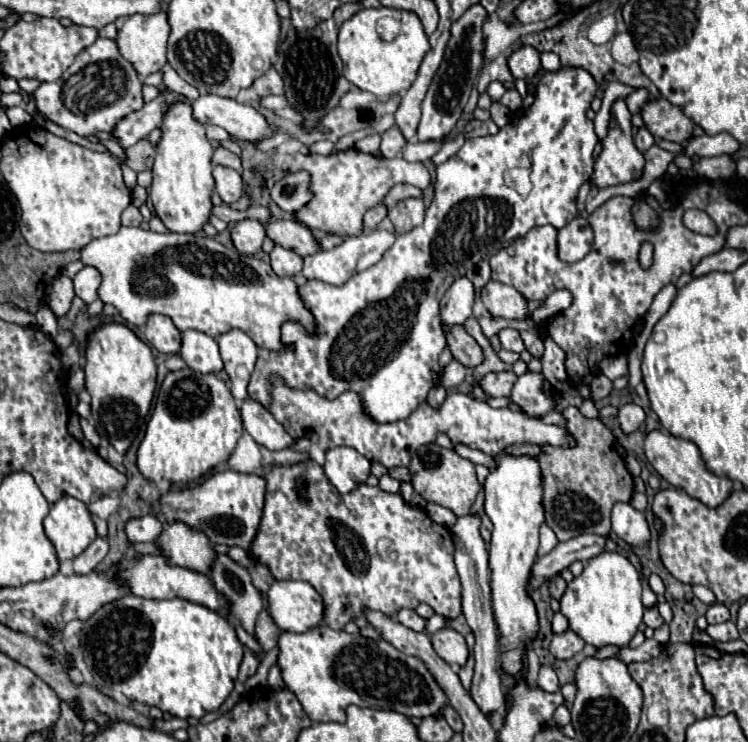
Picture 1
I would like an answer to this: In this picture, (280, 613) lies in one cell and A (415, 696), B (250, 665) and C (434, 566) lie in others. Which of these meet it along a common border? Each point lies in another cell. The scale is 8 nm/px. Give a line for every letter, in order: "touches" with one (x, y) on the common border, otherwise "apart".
A: touches (305, 631)
B: apart
C: touches (313, 588)

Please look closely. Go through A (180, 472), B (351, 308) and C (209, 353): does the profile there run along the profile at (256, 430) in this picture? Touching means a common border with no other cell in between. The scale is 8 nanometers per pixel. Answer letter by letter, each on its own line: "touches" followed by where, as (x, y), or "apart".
A: touches (241, 418)
B: touches (259, 403)
C: apart

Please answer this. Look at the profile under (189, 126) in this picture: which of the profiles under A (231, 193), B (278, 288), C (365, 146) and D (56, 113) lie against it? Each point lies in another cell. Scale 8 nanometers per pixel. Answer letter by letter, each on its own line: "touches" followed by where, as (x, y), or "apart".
A: touches (213, 177)
B: touches (185, 232)
C: apart
D: apart

